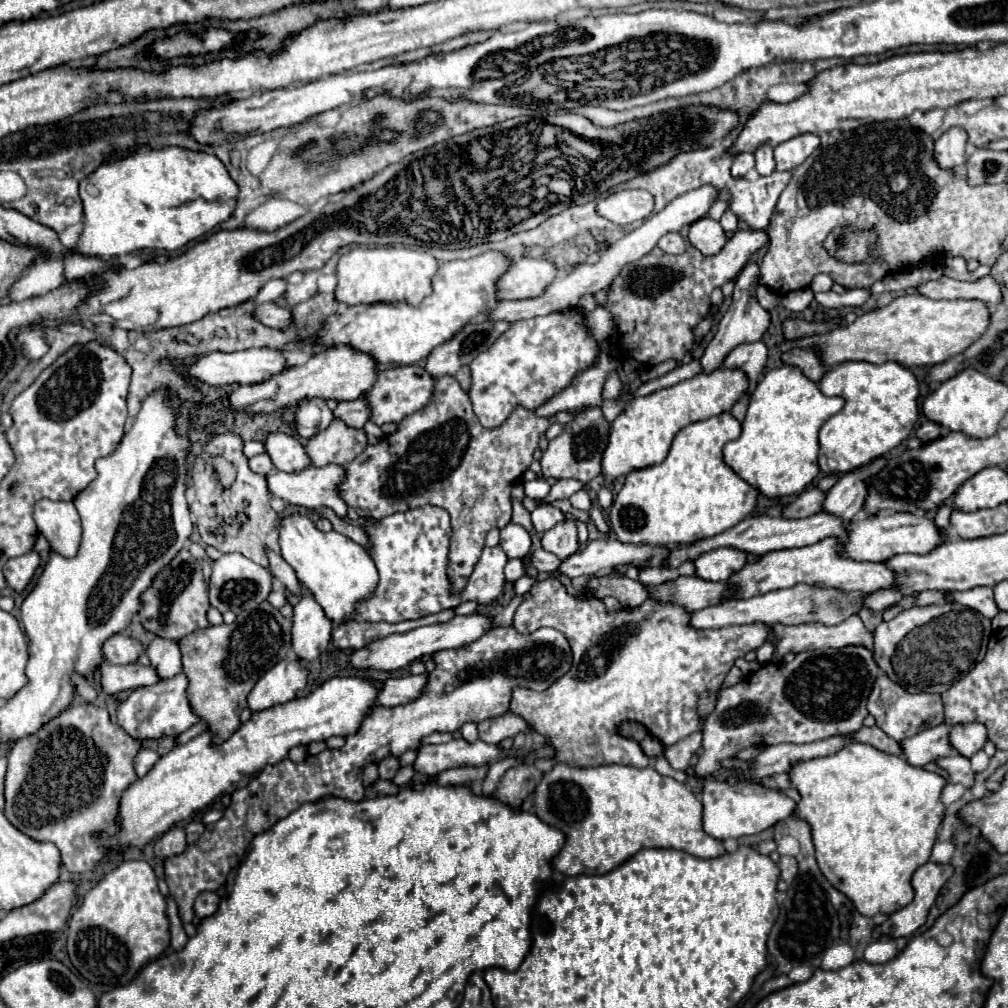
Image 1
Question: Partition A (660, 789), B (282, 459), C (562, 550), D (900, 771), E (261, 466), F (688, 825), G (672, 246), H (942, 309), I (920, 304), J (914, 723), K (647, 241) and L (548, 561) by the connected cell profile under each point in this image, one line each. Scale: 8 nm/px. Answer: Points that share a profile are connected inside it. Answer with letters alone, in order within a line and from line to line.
A F
B
C
D
E
G
H I
J
K
L

